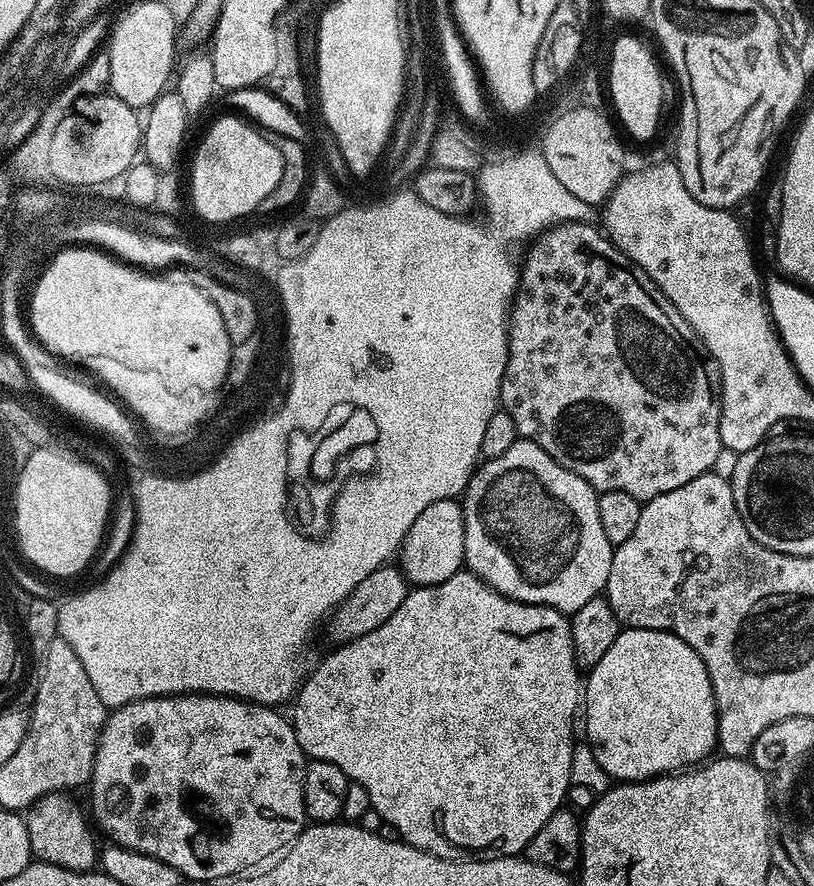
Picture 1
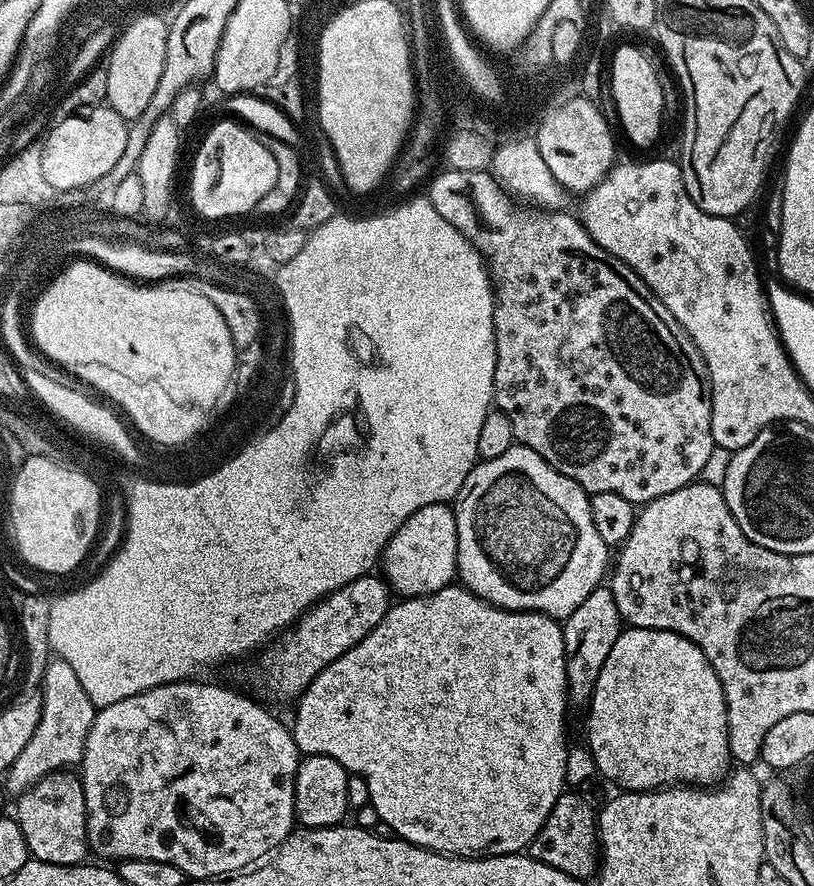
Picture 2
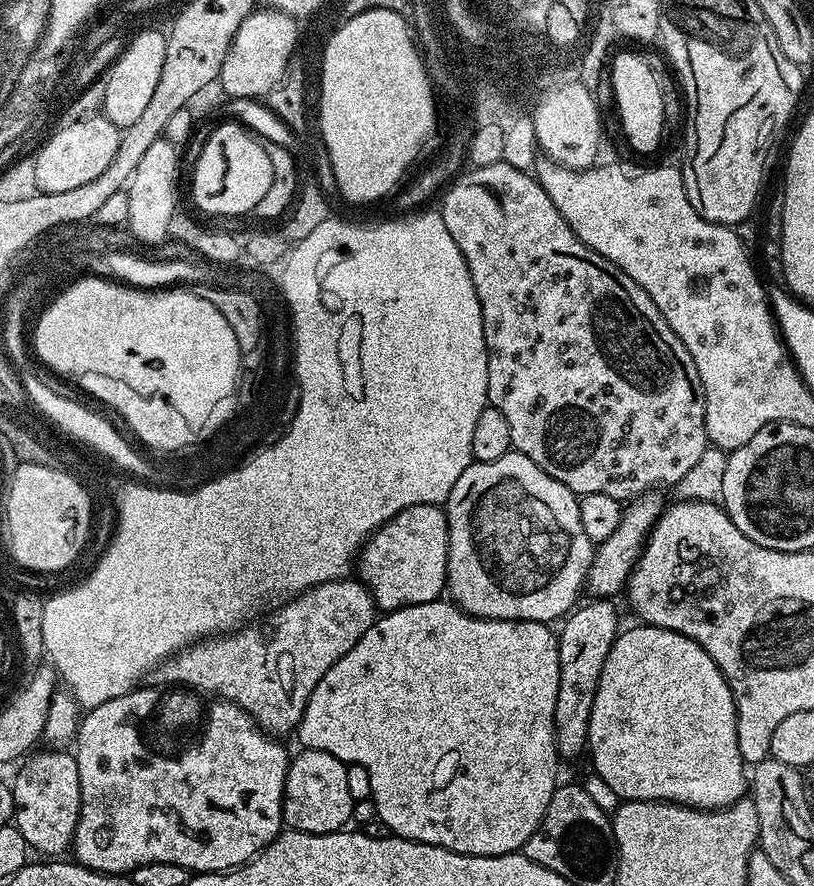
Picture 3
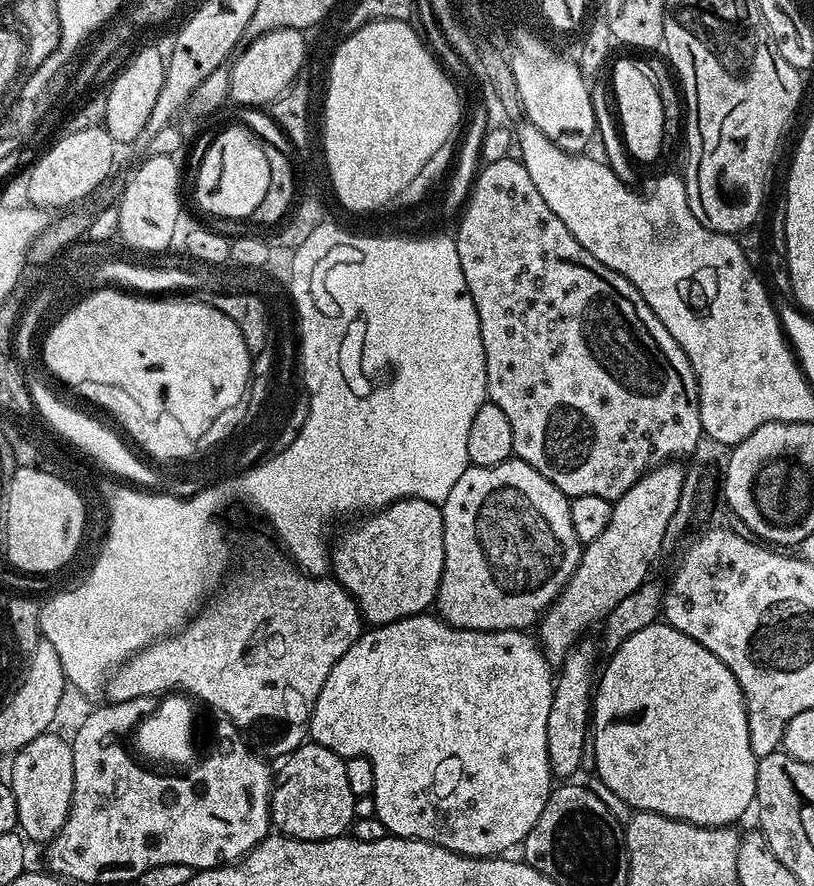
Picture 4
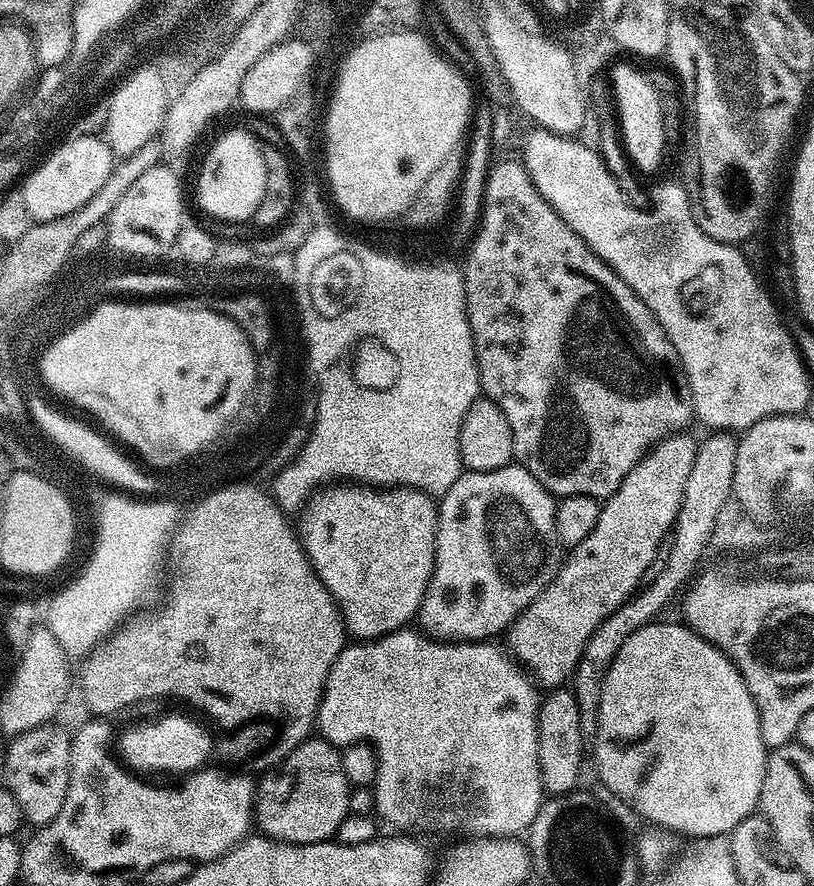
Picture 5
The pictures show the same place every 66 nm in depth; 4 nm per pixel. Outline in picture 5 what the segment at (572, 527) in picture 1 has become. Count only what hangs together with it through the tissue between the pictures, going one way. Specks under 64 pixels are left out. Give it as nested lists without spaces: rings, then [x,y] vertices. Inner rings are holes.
[[[511,462],[500,469],[486,470],[485,472],[461,471],[460,476],[454,482],[454,486],[450,486],[450,490],[439,497],[438,500],[434,570],[430,582],[426,586],[426,594],[422,598],[422,606],[418,613],[418,624],[424,635],[430,636],[434,640],[459,642],[462,640],[491,641],[496,638],[499,632],[500,635],[507,633],[509,626],[522,614],[522,610],[526,610],[526,606],[530,606],[530,602],[534,602],[534,598],[538,598],[538,594],[542,594],[544,587],[556,577],[560,569],[562,545],[560,535],[556,532],[557,503],[557,497],[547,492],[542,486],[542,482],[538,482],[538,478],[534,478],[534,474],[530,474],[530,470],[526,470],[518,462]]]

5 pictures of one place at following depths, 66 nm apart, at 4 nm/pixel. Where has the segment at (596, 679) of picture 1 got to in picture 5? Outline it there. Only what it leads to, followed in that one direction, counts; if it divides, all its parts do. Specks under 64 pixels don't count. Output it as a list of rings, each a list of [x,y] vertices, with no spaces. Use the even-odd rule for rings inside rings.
[[[653,622],[642,626],[623,643],[618,650],[602,686],[601,706],[598,708],[598,742],[594,753],[596,760],[596,776],[605,783],[629,807],[632,807],[637,817],[649,825],[665,829],[673,834],[681,832],[684,836],[692,836],[696,840],[705,840],[708,836],[727,837],[750,815],[757,811],[762,782],[766,778],[769,749],[762,742],[762,730],[758,722],[758,710],[754,706],[754,698],[742,678],[742,674],[732,664],[731,658],[725,652],[715,648],[706,638],[692,631],[687,624],[660,624]]]

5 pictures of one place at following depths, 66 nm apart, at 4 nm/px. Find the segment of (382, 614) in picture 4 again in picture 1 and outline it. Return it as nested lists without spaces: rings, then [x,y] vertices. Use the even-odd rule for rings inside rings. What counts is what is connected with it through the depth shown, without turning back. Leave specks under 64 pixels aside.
[[[459,499],[430,502],[426,510],[414,518],[414,524],[400,544],[398,567],[408,579],[409,585],[423,586],[441,584],[450,574],[465,567],[466,530],[464,529],[464,510]]]

